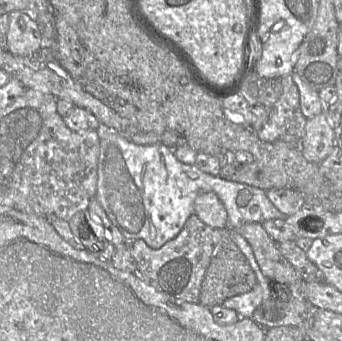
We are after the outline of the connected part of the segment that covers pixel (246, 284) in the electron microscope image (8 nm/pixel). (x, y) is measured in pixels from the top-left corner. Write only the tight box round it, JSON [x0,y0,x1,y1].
[199,237,257,308]

